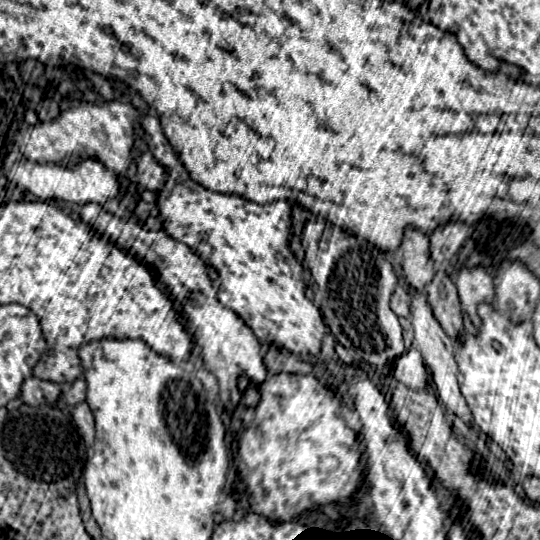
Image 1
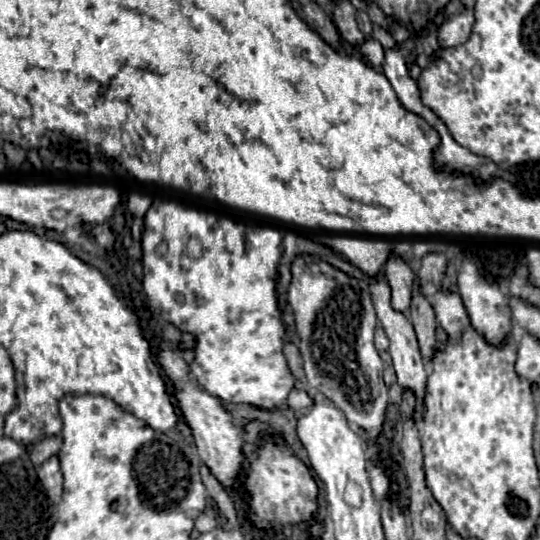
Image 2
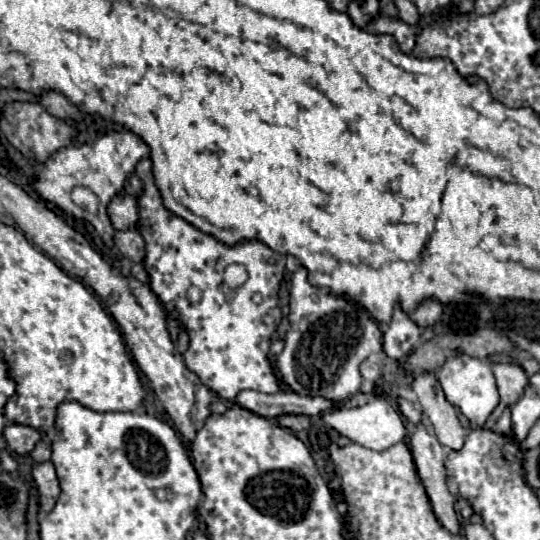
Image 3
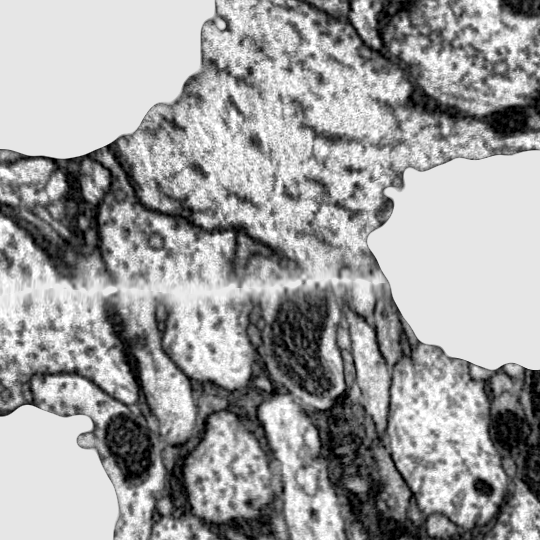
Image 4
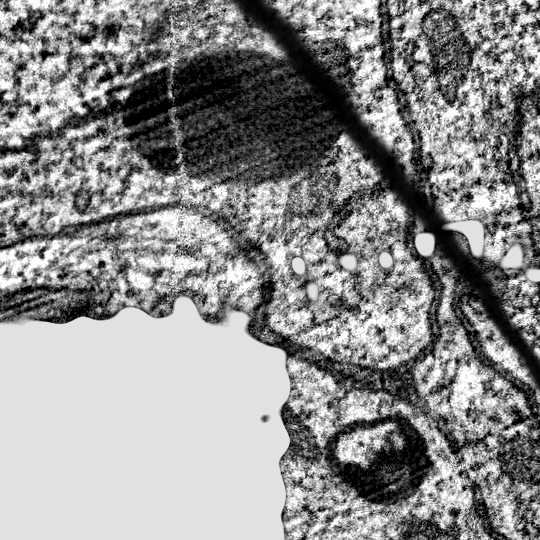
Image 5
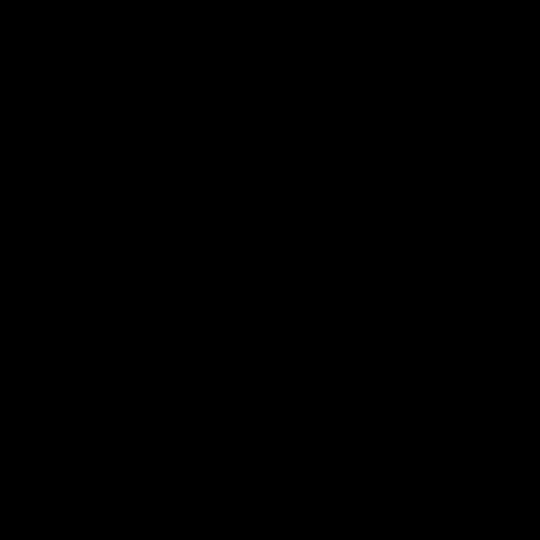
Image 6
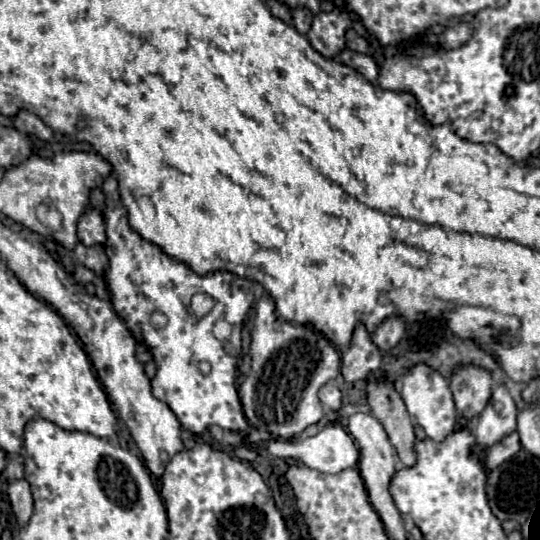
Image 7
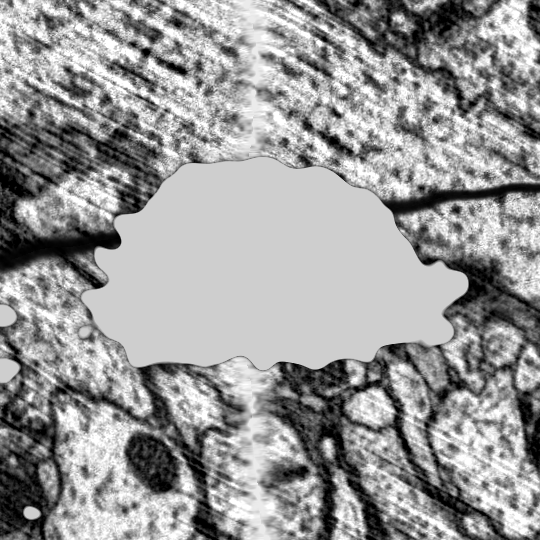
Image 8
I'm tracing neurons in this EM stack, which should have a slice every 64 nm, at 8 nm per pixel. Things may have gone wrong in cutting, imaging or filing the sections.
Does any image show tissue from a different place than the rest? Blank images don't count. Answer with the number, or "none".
5

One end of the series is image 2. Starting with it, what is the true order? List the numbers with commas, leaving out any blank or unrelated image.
2, 4, 1, 8, 7, 3

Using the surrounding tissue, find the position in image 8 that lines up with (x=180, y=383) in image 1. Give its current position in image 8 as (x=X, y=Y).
(x=152, y=442)

